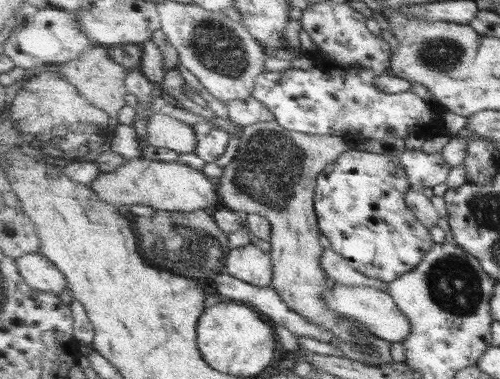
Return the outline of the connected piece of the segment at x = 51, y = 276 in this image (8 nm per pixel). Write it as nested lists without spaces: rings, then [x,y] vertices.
[[[29,253],[17,258],[17,265],[24,280],[41,291],[55,292],[57,295],[69,287],[63,271],[41,253]]]

